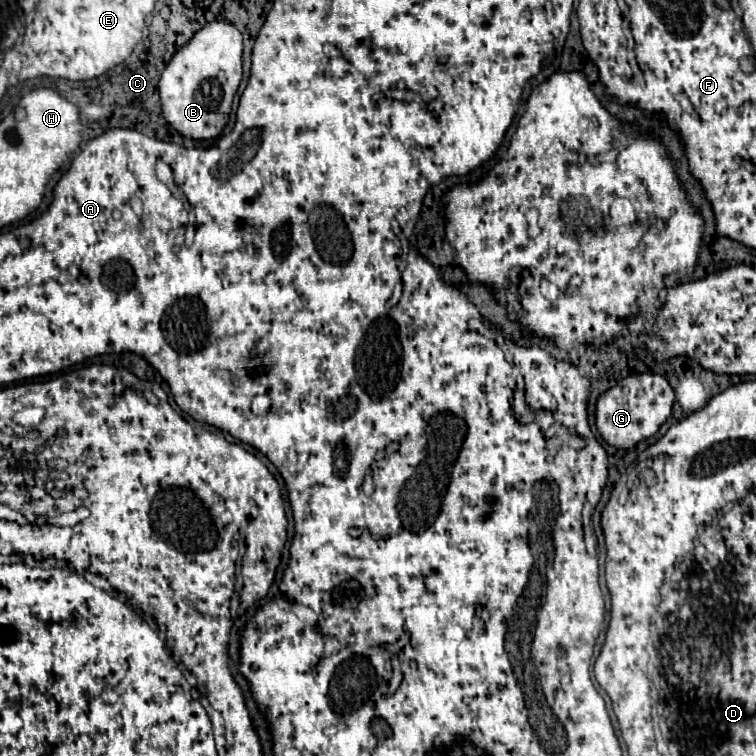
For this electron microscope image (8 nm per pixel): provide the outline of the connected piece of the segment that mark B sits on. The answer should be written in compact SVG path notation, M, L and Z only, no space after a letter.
M212 22L182 46L162 72L158 90L162 116L184 138L210 140L224 130L242 80L242 34L230 22Z

